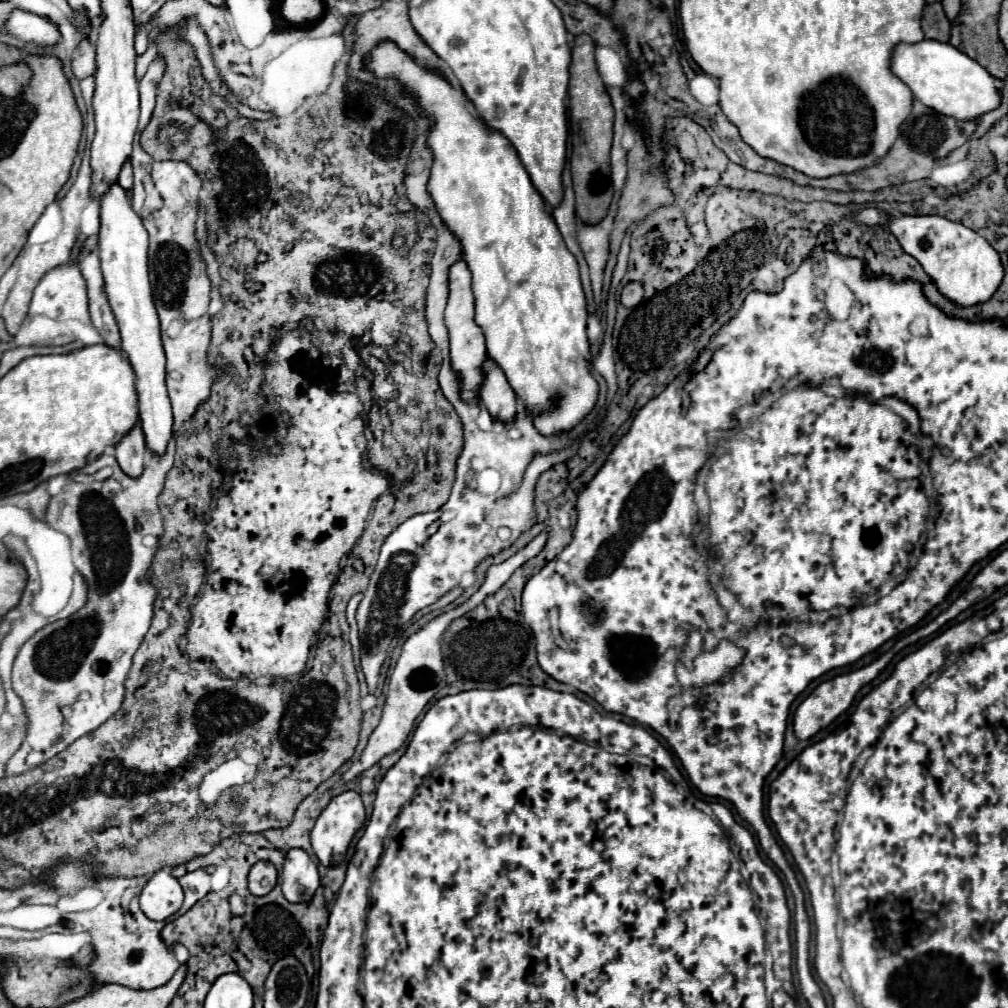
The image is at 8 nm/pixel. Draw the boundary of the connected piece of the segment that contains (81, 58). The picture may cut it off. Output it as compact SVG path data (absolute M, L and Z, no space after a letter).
M84 40L80 44L80 48L72 54L70 64L72 64L72 72L74 72L74 76L78 80L94 74L94 52L96 52L94 44L90 44L88 40Z

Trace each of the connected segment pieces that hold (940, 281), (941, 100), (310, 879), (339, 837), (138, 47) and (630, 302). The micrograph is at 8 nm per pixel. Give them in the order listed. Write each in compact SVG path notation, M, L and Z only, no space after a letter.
M864 208L850 214L852 220L864 226L884 226L890 230L904 252L912 254L926 274L936 282L938 290L960 306L974 306L986 302L1002 282L1004 268L998 252L974 230L964 224L950 222L942 216L912 216L912 214L886 214L878 208Z
M922 40L916 44L900 42L892 50L892 74L900 78L914 94L916 100L958 120L974 120L1000 104L998 80L990 76L976 60L968 58L954 46L938 40Z
M302 848L286 852L282 868L282 892L290 902L310 902L320 886L318 868Z
M346 790L338 796L334 796L328 806L322 810L322 814L316 820L316 826L310 832L310 840L312 840L312 848L314 854L318 856L320 864L324 866L338 866L348 850L348 844L352 842L356 830L362 826L362 822L366 820L366 808L362 804L362 798L358 792L354 790Z
M140 25L136 28L134 47L138 54L142 54L148 48L147 26Z
M630 282L622 288L622 294L620 294L620 304L624 308L634 308L638 306L642 300L642 284L638 282Z

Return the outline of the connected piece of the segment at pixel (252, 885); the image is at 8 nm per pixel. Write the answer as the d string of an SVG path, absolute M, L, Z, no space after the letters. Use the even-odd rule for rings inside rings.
M256 862L248 874L248 888L254 896L266 896L276 886L278 872L270 862Z

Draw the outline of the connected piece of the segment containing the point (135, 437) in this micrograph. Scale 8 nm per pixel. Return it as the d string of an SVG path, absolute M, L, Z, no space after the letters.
M136 424L118 444L116 444L116 460L120 464L120 468L128 474L128 476L140 476L142 468L144 468L144 458L148 454L146 448L146 440L144 440L144 432L142 426Z

